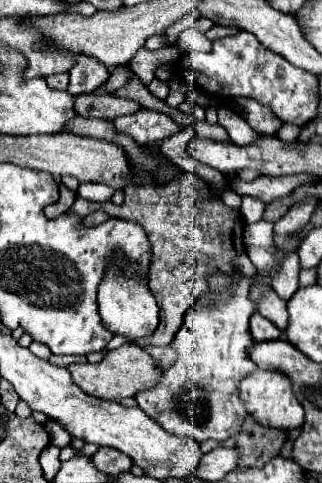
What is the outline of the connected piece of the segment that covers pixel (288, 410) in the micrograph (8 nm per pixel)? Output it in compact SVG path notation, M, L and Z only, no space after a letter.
M255 370L243 378L239 384L239 398L245 404L249 416L265 428L275 428L281 432L291 432L303 424L303 406L295 400L291 392L291 382L281 372L273 370Z

